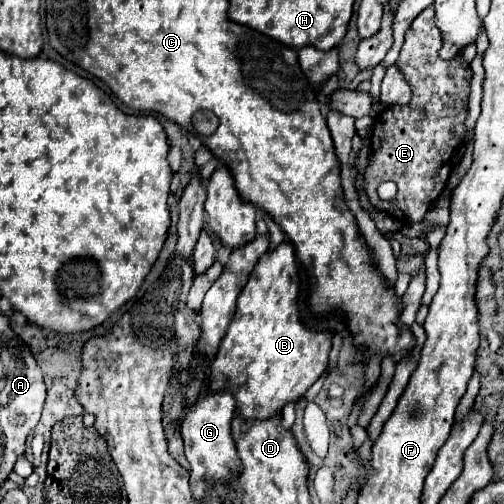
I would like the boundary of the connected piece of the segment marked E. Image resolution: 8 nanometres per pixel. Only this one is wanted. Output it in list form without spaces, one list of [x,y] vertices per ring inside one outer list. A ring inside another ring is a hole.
[[[429,6],[413,20],[397,60],[397,66],[413,88],[411,102],[385,108],[375,118],[369,138],[373,152],[373,160],[365,170],[369,202],[401,222],[421,222],[431,204],[441,196],[453,170],[453,154],[459,150],[465,136],[467,98],[473,72],[463,64],[461,56],[453,60],[439,58],[443,40],[433,16],[435,10]],[[387,180],[397,184],[395,200],[381,200],[377,196],[377,186]]]

